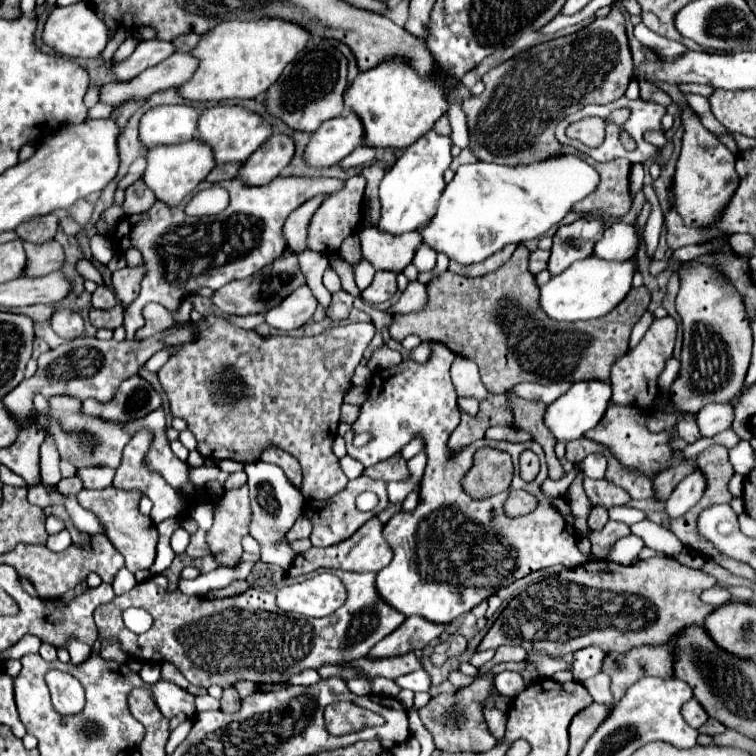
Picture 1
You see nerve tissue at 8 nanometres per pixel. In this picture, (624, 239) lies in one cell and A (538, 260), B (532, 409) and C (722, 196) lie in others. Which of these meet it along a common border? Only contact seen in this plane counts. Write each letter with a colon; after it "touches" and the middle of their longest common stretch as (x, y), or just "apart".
A: apart
B: apart
C: apart

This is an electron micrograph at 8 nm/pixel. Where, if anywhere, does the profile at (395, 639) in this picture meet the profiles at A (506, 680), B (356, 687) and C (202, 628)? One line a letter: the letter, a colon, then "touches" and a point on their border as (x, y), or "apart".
A: apart
B: apart
C: touches (383, 637)

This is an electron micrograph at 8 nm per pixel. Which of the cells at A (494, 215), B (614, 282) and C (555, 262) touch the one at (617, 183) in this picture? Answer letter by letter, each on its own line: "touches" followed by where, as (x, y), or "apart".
A: touches (597, 183)
B: apart
C: touches (591, 214)

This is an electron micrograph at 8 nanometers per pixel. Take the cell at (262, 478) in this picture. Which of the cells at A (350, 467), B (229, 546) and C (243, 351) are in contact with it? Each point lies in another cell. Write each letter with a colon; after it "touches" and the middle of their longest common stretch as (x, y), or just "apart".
A: apart
B: touches (250, 506)
C: touches (251, 462)

